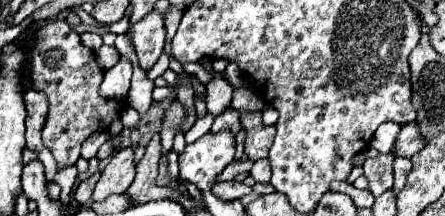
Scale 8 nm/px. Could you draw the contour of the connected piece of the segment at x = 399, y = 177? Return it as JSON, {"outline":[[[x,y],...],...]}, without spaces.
{"outline":[[[398,156],[394,160],[394,188],[392,188],[394,192],[404,188],[404,182],[406,182],[406,176],[410,174],[410,170],[412,170],[412,160],[410,158]]]}

